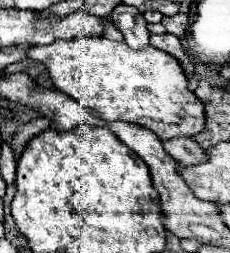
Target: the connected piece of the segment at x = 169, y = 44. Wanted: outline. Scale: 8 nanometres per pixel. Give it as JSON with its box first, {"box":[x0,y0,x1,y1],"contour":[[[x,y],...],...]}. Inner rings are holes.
{"box":[150,33,196,77],"contour":[[[164,33],[164,35],[152,35],[152,37],[150,37],[150,45],[152,45],[152,47],[156,47],[156,49],[160,49],[160,51],[170,53],[172,57],[176,57],[176,59],[182,63],[184,73],[186,73],[188,77],[192,77],[192,75],[194,75],[196,65],[194,65],[194,61],[184,53],[184,49],[182,49],[182,45],[180,45],[180,39],[178,39],[178,37],[168,35],[168,33]]]}

